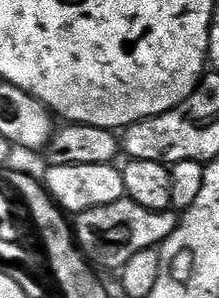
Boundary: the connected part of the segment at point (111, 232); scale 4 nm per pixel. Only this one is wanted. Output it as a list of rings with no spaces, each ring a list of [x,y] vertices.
[[[116,201],[101,207],[91,207],[91,211],[83,211],[75,217],[75,236],[82,253],[89,255],[101,241],[111,250],[113,256],[105,261],[106,270],[119,271],[139,251],[147,251],[161,246],[175,231],[179,217],[172,208],[163,211],[147,211],[147,207],[139,207],[139,203]]]

